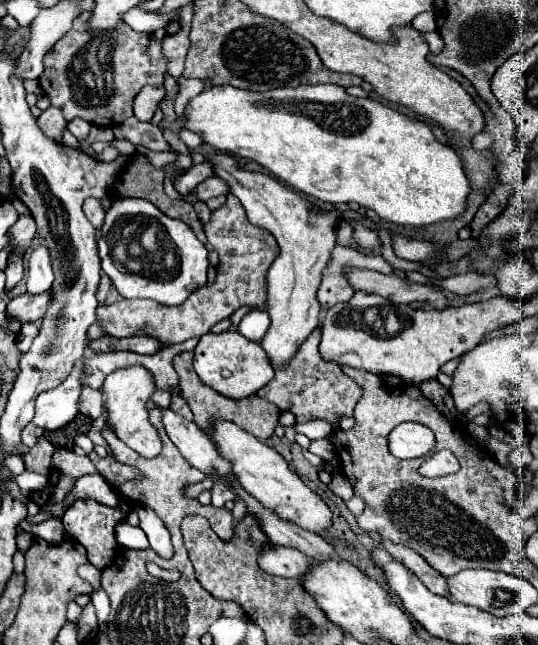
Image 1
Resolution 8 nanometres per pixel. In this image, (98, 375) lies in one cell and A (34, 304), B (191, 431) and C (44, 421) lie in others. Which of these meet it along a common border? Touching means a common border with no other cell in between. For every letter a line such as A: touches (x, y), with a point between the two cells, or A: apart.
A: apart
B: apart
C: touches (82, 370)

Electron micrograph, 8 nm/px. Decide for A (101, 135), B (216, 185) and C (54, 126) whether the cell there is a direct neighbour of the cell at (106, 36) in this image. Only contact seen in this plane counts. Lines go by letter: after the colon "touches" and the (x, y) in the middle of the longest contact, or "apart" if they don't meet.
A: touches (101, 125)
B: apart
C: touches (61, 111)

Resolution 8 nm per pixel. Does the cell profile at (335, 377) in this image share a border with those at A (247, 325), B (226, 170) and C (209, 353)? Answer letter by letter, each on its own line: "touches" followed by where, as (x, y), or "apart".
A: apart
B: touches (298, 351)
C: touches (266, 383)

